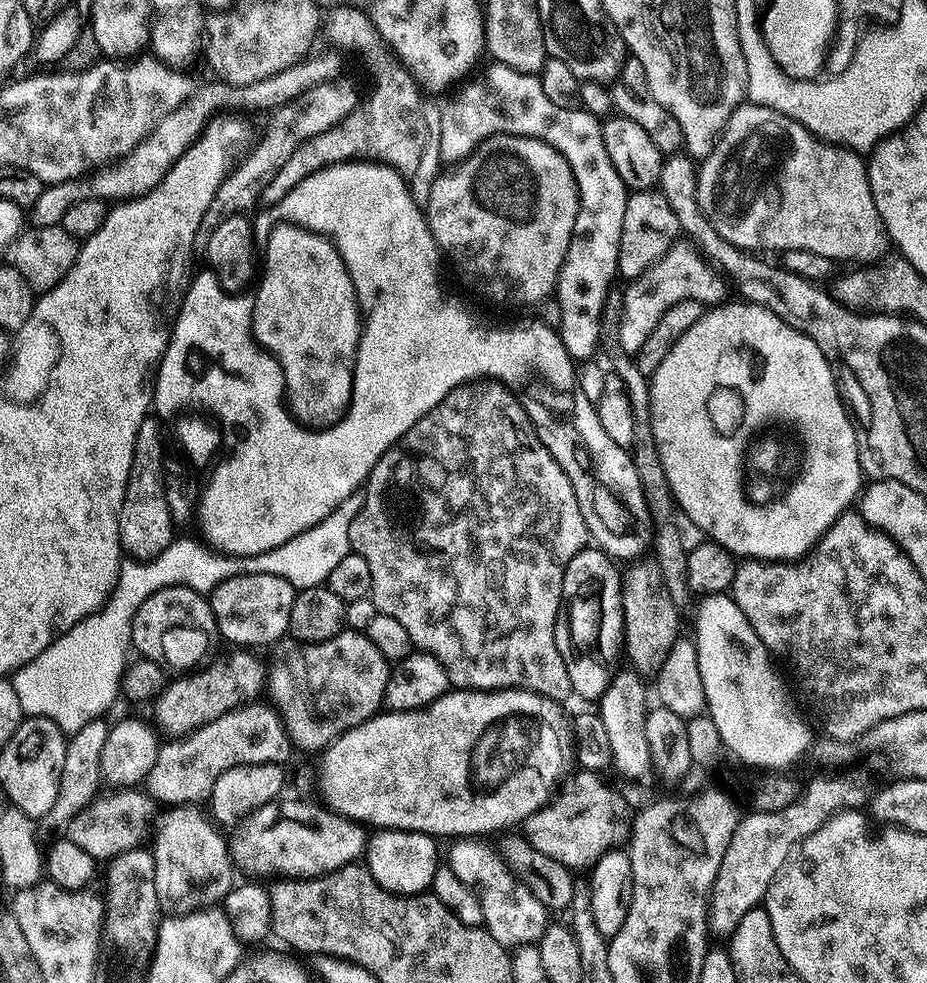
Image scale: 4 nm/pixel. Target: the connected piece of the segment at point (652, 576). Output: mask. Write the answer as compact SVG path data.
M636 558L623 569L620 581L620 605L624 611L623 639L626 641L626 652L632 659L635 671L641 674L655 673L670 646L681 635L678 607L667 593L662 572L658 562L653 558Z

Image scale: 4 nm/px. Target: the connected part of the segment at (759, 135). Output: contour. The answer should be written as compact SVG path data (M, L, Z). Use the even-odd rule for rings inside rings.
M745 102L734 110L734 114L728 119L723 132L720 133L720 139L716 141L714 150L699 165L696 174L696 197L698 206L702 210L702 214L706 214L710 226L714 226L714 230L718 230L718 234L722 238L726 238L726 242L745 250L765 248L766 251L777 252L777 254L790 250L814 250L814 254L822 254L827 260L833 262L839 262L839 260L876 262L883 257L880 255L890 248L888 234L884 231L884 223L878 214L878 206L874 206L874 194L870 194L867 163L857 153L819 140L813 132L806 130L786 114L782 114L778 110L770 110L766 106Z

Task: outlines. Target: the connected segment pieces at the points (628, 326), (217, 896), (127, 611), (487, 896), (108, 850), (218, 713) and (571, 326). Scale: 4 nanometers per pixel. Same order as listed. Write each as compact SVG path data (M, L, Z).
M678 242L645 276L631 281L627 287L623 289L623 338L630 342L633 349L638 349L642 346L642 342L649 337L650 332L654 330L658 320L666 314L666 310L670 310L670 306L674 306L675 303L684 302L686 299L694 299L703 306L719 305L725 299L726 281L692 247L691 243Z
M191 804L169 807L161 816L159 813L154 828L156 841L150 844L150 851L156 863L154 882L158 890L158 902L165 913L173 916L185 916L187 912L217 905L234 886L234 861L229 841L226 836L224 840L220 833L223 831L217 827L211 815L202 809Z
M329 518L306 530L303 536L296 536L290 542L257 556L230 556L197 540L174 538L170 546L152 560L121 559L120 573L108 601L97 612L57 636L46 650L42 650L42 654L38 654L38 658L11 673L10 679L14 690L18 690L18 702L22 702L25 717L41 716L53 720L65 734L82 730L86 722L101 719L104 711L121 695L120 680L130 663L132 619L138 606L142 606L150 594L174 587L211 594L219 584L226 582L226 578L247 572L269 572L290 582L297 590L315 588L327 581L330 570L334 570L344 557L346 528L336 518Z
M456 838L448 848L446 867L454 870L458 878L467 888L472 889L480 897L483 927L502 945L503 948L513 950L523 944L536 944L543 937L545 929L550 923L550 912L538 899L533 889L519 880L507 860L499 851L488 845L484 838Z
M136 786L108 791L112 792L105 791L97 795L96 799L88 801L66 825L66 838L74 842L74 846L82 846L82 850L86 850L86 854L98 862L111 861L122 852L141 847L145 843L144 835L147 832L149 835L154 820L154 801L147 791Z
M252 650L228 651L232 652L218 657L213 664L205 663L199 670L177 675L180 676L177 680L169 679L160 695L155 697L159 727L164 727L169 737L187 736L206 722L214 722L214 718L222 718L222 714L239 708L241 704L255 701L263 688L265 691L266 666L264 670L263 662L256 657L259 655Z
M489 63L484 77L473 84L465 83L460 93L440 108L441 114L441 158L448 166L455 166L465 160L484 140L492 136L528 136L548 143L569 163L570 170L576 179L577 194L580 204L577 206L578 218L574 219L574 228L578 228L578 238L570 238L570 258L564 259L566 269L564 286L556 286L556 290L564 290L564 300L559 304L560 318L558 331L560 341L572 355L573 361L588 362L597 355L599 349L599 320L607 292L613 285L620 267L620 239L622 238L622 217L626 214L626 202L630 190L622 182L618 170L614 170L614 162L610 162L610 154L606 154L606 142L601 121L585 112L583 108L563 108L554 106L550 98L542 90L539 75L510 70L505 64Z

